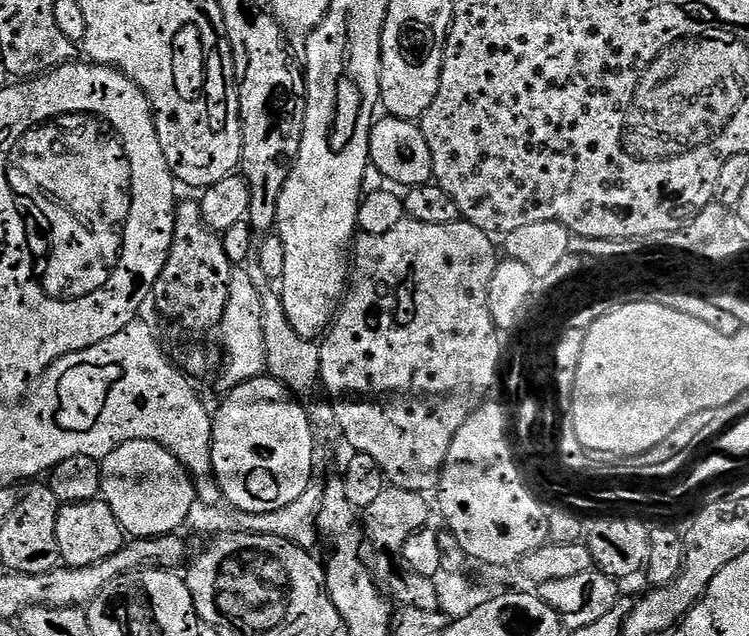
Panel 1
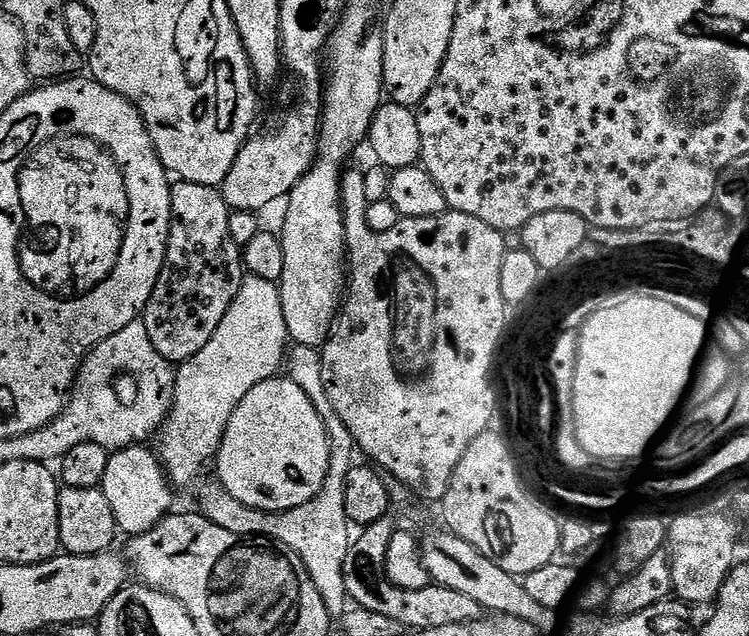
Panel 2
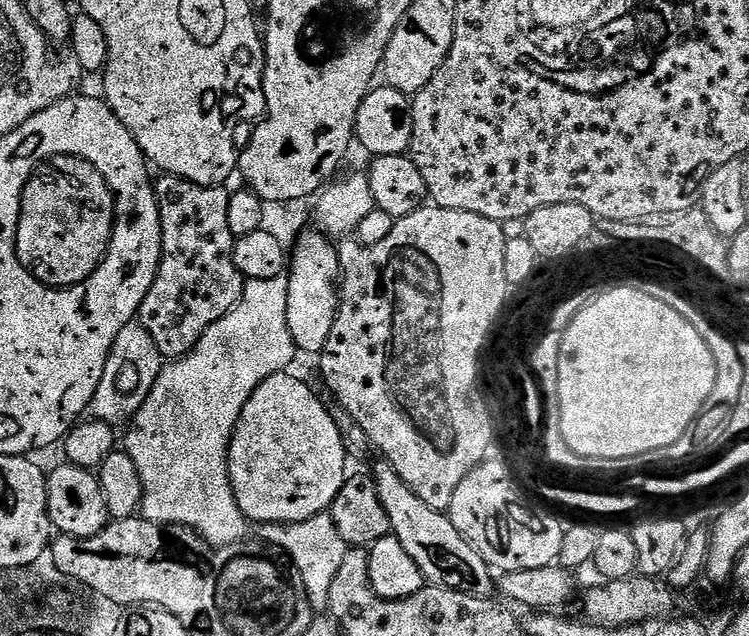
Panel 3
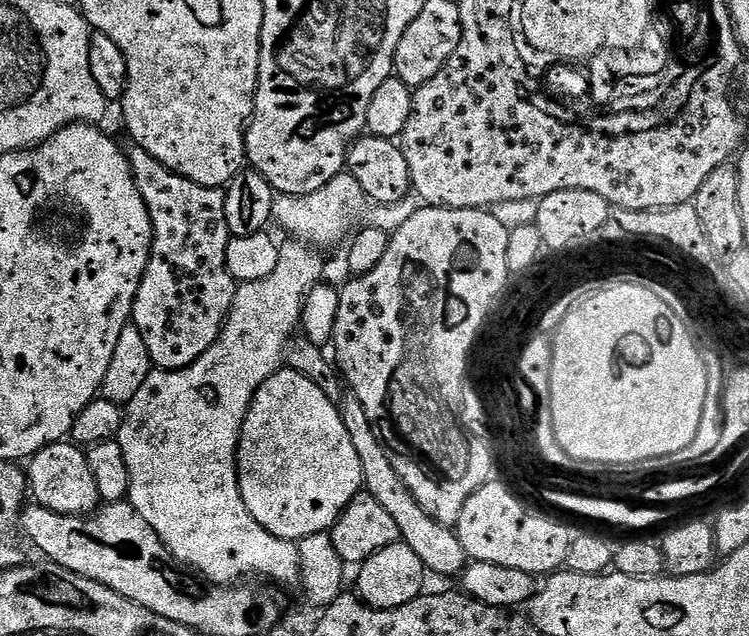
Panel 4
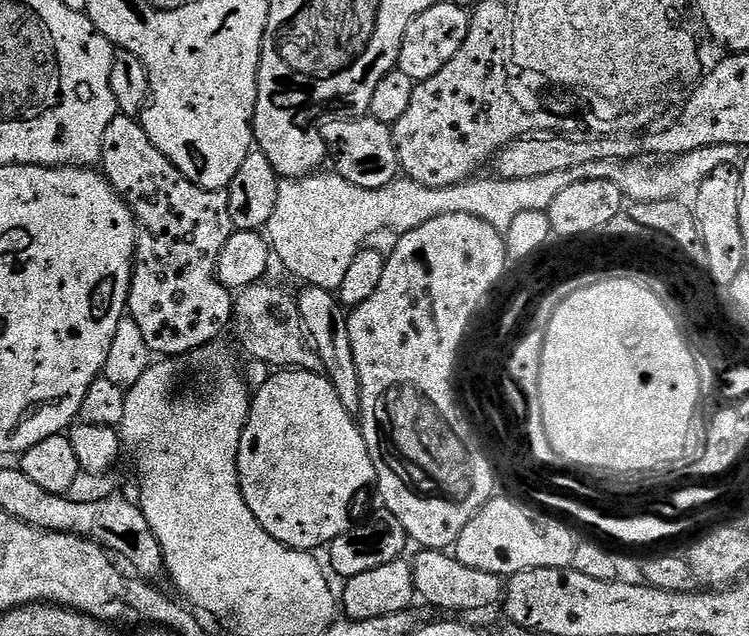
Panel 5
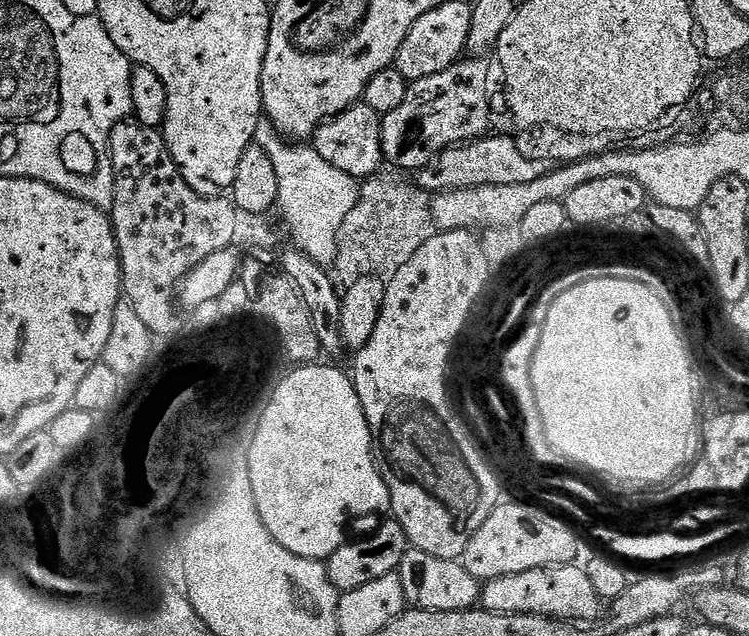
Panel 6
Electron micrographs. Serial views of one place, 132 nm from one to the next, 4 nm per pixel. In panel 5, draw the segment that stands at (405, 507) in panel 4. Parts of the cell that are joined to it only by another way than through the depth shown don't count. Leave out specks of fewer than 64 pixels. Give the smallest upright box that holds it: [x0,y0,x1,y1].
[296,286,360,414]

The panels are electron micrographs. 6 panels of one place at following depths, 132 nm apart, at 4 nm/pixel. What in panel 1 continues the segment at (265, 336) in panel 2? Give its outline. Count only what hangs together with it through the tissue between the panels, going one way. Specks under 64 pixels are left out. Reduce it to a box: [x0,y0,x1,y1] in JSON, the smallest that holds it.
[218,270,266,390]

